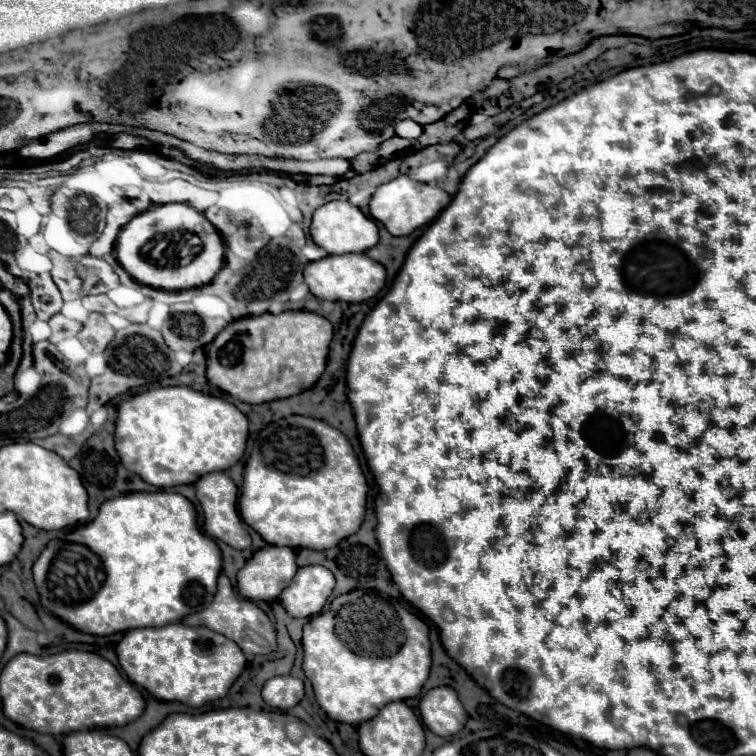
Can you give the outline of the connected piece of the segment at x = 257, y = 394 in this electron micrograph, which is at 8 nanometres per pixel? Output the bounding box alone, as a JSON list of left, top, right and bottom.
[206,312,332,404]

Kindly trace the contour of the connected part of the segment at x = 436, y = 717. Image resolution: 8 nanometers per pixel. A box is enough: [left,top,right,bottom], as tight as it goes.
[418,686,468,738]

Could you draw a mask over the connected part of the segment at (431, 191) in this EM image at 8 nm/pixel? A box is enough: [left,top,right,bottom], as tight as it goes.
[370,174,450,236]

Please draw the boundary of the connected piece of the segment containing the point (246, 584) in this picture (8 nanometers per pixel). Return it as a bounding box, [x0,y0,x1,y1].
[238,546,296,602]

